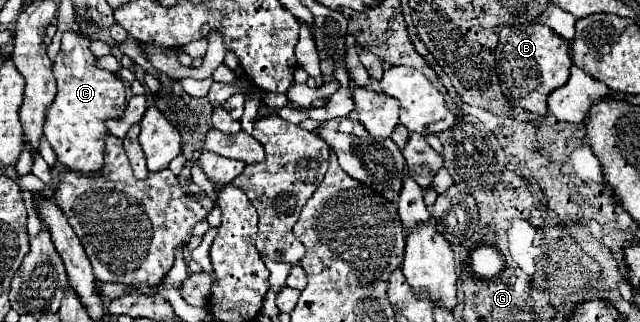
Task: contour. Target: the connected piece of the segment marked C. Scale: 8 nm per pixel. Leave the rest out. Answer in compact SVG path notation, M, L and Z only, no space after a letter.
M63 34L61 52L53 64L57 96L55 102L49 106L45 120L45 138L57 154L57 160L65 168L83 176L103 170L103 140L109 136L105 122L119 120L127 104L125 84L117 74L105 72L95 66L95 56L91 54L89 44L91 38L85 34Z

